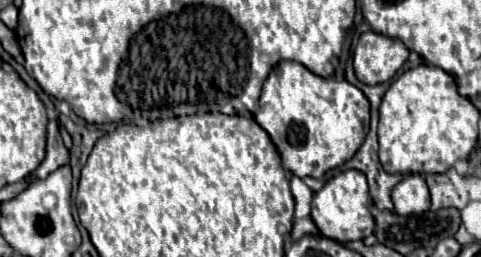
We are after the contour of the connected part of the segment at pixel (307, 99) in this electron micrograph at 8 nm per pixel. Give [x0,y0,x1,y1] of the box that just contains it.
[255,61,369,177]

